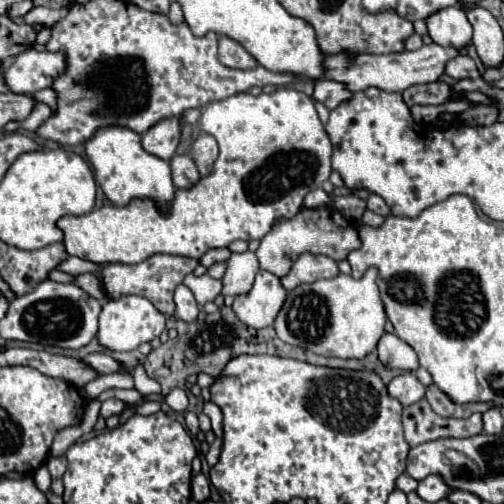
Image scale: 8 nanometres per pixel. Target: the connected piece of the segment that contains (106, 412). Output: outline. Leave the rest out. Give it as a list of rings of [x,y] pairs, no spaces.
[[[107,399],[107,401],[103,401],[101,415],[107,419],[111,415],[119,415],[123,409],[125,409],[125,403],[123,401],[119,401],[119,399]]]

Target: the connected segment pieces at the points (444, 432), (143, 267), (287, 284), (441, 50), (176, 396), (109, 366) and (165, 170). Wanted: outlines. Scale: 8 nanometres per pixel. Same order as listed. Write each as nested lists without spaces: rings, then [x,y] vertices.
[[[425,399],[403,409],[403,427],[411,447],[439,437],[471,437],[483,431],[481,413],[473,413],[467,419],[445,419],[439,417]]]
[[[151,255],[143,263],[137,265],[125,265],[125,263],[111,263],[103,267],[101,279],[103,287],[107,291],[107,297],[119,297],[119,295],[141,295],[147,297],[161,313],[171,315],[173,311],[173,291],[183,281],[187,273],[193,273],[193,269],[199,265],[199,259],[191,257],[179,257],[179,255]]]
[[[303,253],[293,263],[291,271],[285,277],[281,277],[281,285],[287,291],[293,291],[301,283],[315,283],[317,279],[329,279],[335,275],[339,275],[339,269],[331,257]]]
[[[437,43],[431,45],[423,45],[417,51],[401,51],[395,55],[369,55],[369,53],[361,53],[357,55],[353,61],[347,59],[347,55],[329,55],[325,61],[327,79],[335,79],[345,83],[353,93],[357,91],[365,91],[369,87],[377,87],[381,91],[387,93],[401,93],[411,85],[417,83],[433,83],[441,77],[445,63],[455,57],[459,53],[459,49],[455,47],[441,47]]]
[[[174,388],[168,395],[151,394],[145,395],[145,401],[165,402],[175,412],[185,412],[189,405],[186,392],[180,388]]]
[[[93,353],[93,355],[87,355],[83,361],[91,363],[91,367],[95,367],[95,371],[101,373],[101,375],[105,375],[105,373],[117,373],[119,369],[123,369],[123,363],[115,361],[107,353]]]
[[[119,125],[99,127],[95,135],[85,143],[85,153],[89,163],[93,165],[95,179],[101,185],[107,199],[115,205],[127,205],[135,197],[151,197],[159,203],[161,209],[171,203],[175,185],[171,183],[171,167],[169,161],[163,161],[151,153],[147,153],[141,145],[141,135]]]

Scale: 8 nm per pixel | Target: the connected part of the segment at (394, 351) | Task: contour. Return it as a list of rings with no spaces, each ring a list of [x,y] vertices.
[[[385,333],[377,345],[379,359],[389,369],[403,369],[403,371],[415,371],[419,367],[415,351],[403,343],[397,335]]]

